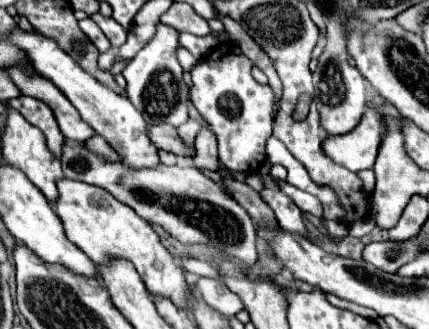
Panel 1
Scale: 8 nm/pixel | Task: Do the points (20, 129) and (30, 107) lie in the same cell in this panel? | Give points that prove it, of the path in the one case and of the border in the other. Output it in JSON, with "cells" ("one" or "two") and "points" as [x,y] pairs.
{"cells":"two","points":[[7,103],[20,112],[30,124],[33,124],[44,133],[48,150],[54,156],[61,159]]}

